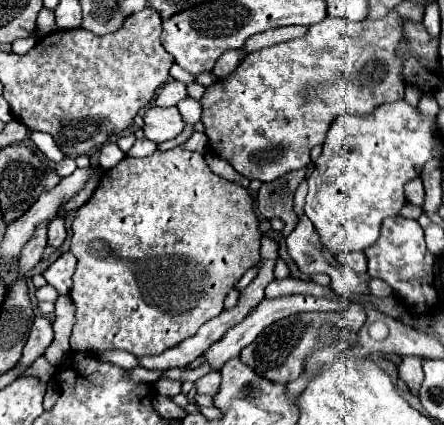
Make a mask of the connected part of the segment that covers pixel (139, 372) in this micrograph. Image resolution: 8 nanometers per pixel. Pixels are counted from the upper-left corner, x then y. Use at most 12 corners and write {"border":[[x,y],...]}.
{"border":[[140,366],[128,371],[136,382],[156,382],[164,371]]}

